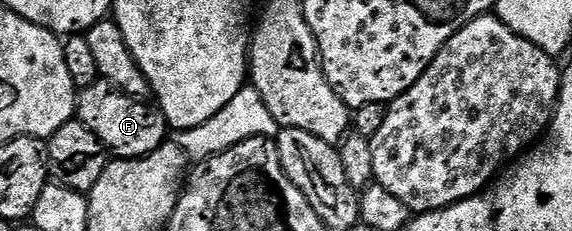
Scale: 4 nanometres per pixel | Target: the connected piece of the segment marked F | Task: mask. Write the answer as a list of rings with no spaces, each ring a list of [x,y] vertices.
[[[103,78],[79,93],[78,118],[86,127],[94,130],[94,134],[98,134],[113,157],[122,160],[137,160],[139,156],[148,156],[162,147],[170,136],[170,125],[159,107],[128,96]]]

